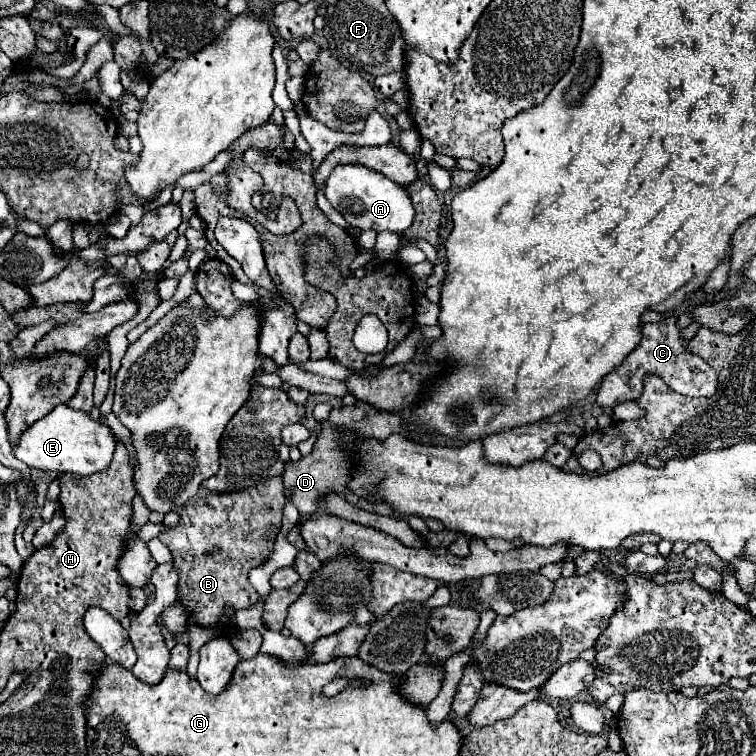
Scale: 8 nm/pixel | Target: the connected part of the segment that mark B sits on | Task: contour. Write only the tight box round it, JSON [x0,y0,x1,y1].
[157,476,283,628]

